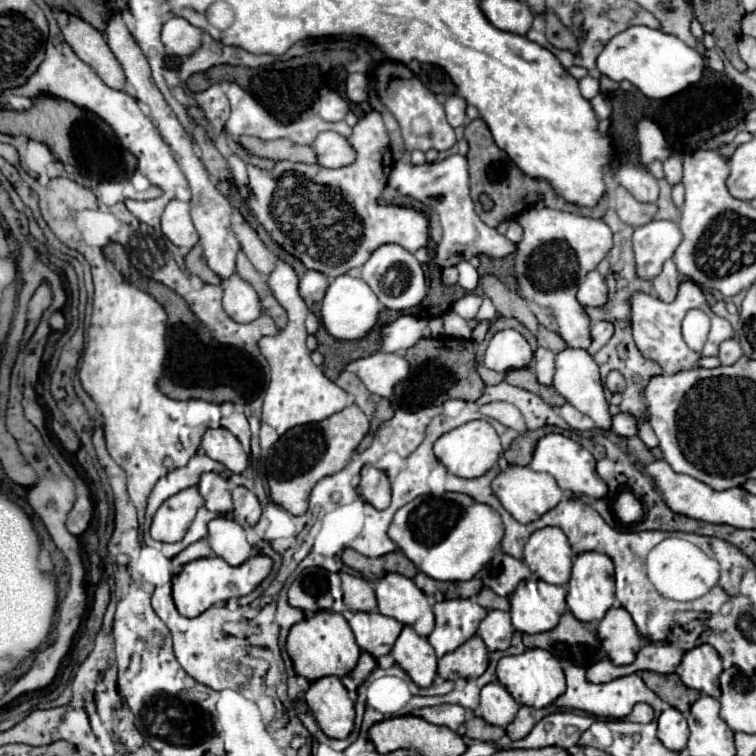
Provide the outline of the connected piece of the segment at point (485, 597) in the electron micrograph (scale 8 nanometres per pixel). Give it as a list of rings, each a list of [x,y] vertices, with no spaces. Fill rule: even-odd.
[[[482,589],[476,597],[474,597],[474,601],[478,603],[478,605],[482,605],[484,609],[500,609],[500,611],[508,611],[510,609],[510,601],[506,599],[506,597],[498,597],[492,589]]]

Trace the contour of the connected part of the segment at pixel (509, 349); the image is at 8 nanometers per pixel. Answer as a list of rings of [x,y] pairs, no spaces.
[[[514,329],[498,331],[484,353],[484,365],[492,371],[510,371],[526,367],[532,361],[528,341]]]

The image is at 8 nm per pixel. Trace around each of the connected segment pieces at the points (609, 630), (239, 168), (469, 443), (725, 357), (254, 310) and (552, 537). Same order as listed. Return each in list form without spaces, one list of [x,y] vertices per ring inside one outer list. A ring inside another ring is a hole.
[[[612,607],[598,623],[598,635],[614,665],[630,665],[634,661],[640,649],[640,633],[626,609]]]
[[[235,154],[228,157],[230,167],[233,169],[234,182],[237,186],[248,185],[246,164]]]
[[[468,421],[448,431],[434,443],[434,455],[438,457],[438,461],[444,463],[446,469],[456,477],[466,477],[466,479],[482,477],[488,469],[492,469],[498,463],[500,453],[502,453],[500,437],[488,421]]]
[[[728,339],[728,341],[724,341],[722,345],[720,345],[720,361],[724,363],[724,365],[734,365],[734,361],[738,361],[740,357],[742,357],[742,347],[740,347],[740,343],[738,341],[734,341],[734,339]]]
[[[234,273],[222,283],[224,311],[238,323],[250,323],[262,315],[262,305],[254,287]]]
[[[558,527],[534,531],[524,547],[524,561],[538,579],[552,585],[566,585],[572,569],[572,549],[568,537]]]

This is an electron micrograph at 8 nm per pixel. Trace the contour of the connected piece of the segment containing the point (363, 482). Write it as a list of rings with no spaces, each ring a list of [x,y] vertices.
[[[374,465],[362,467],[362,479],[360,479],[360,495],[364,501],[372,503],[376,509],[386,509],[390,505],[390,481],[388,475],[382,469],[376,469]]]

